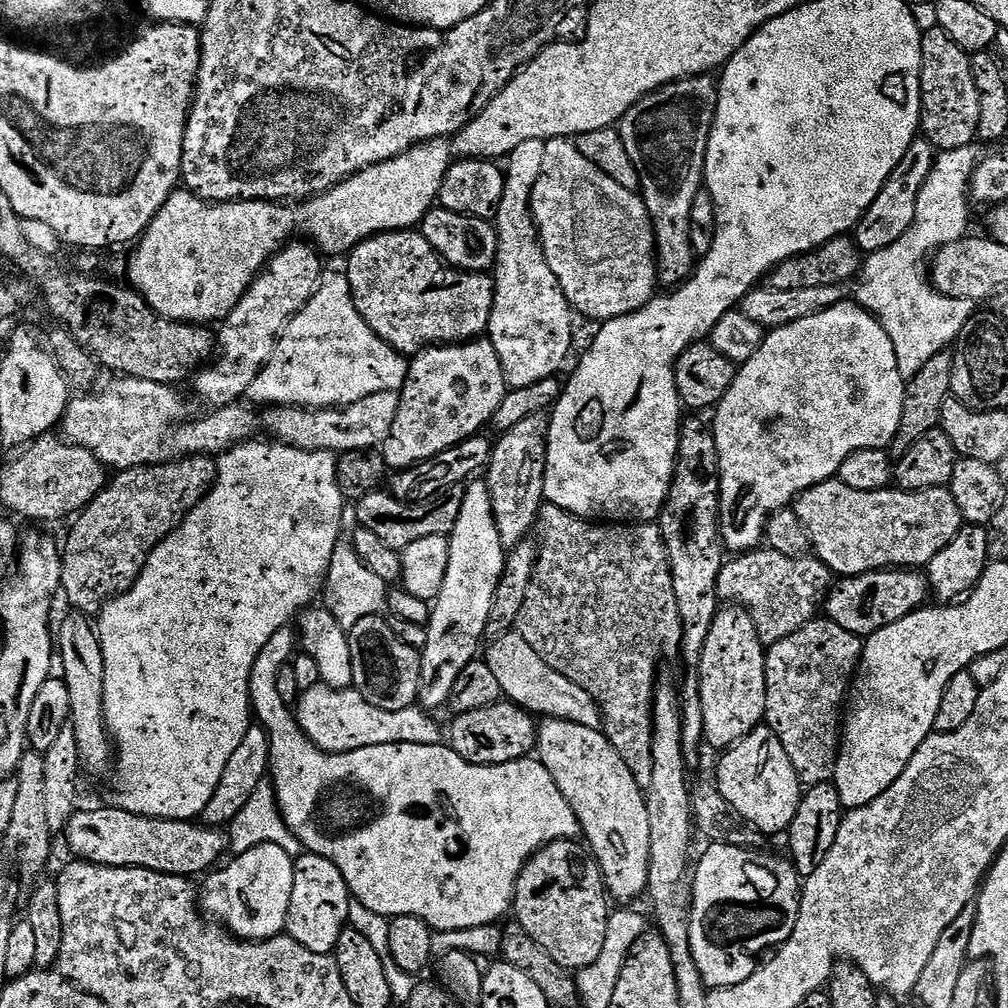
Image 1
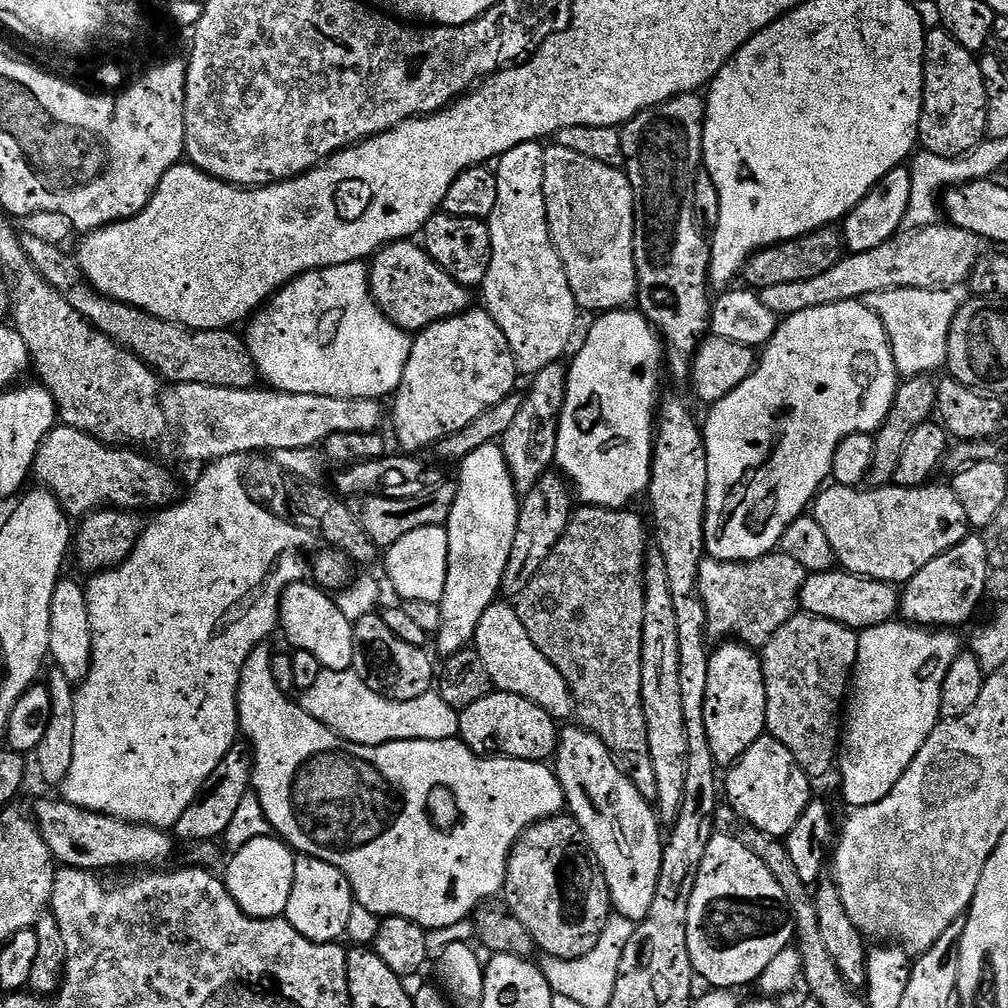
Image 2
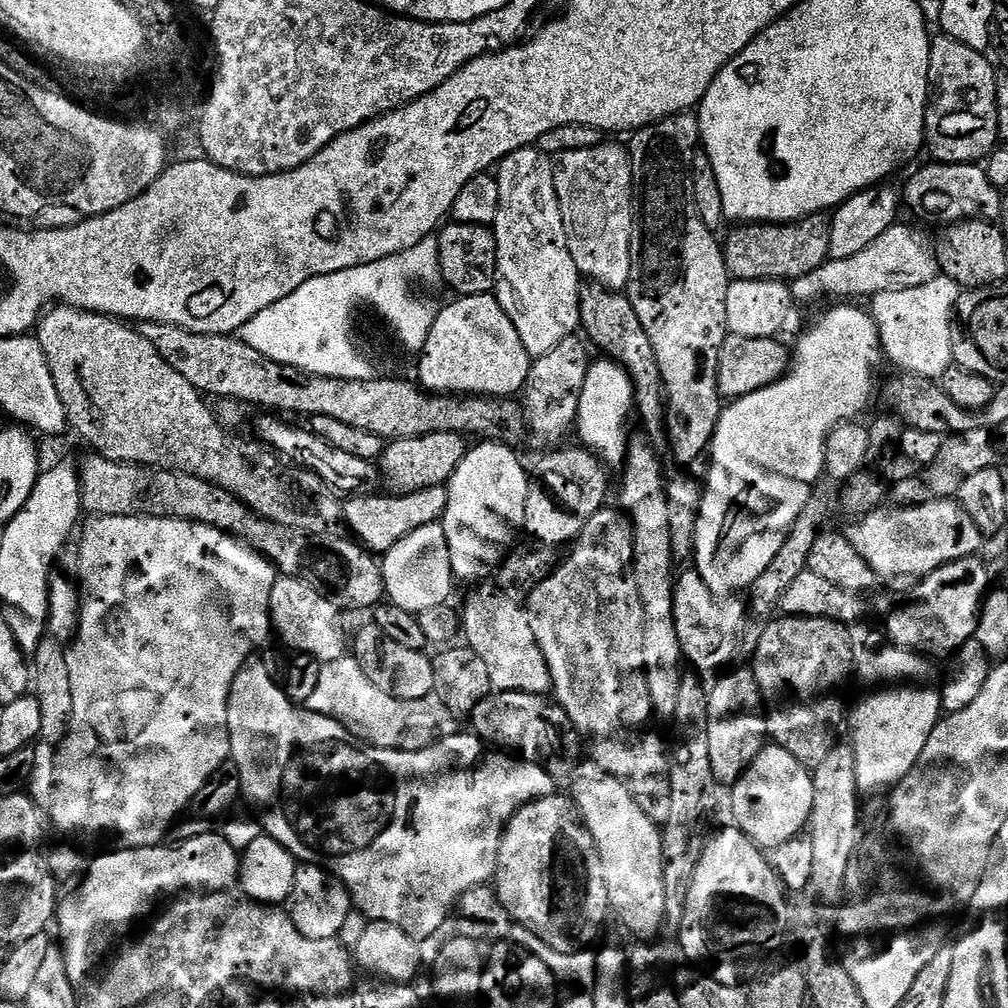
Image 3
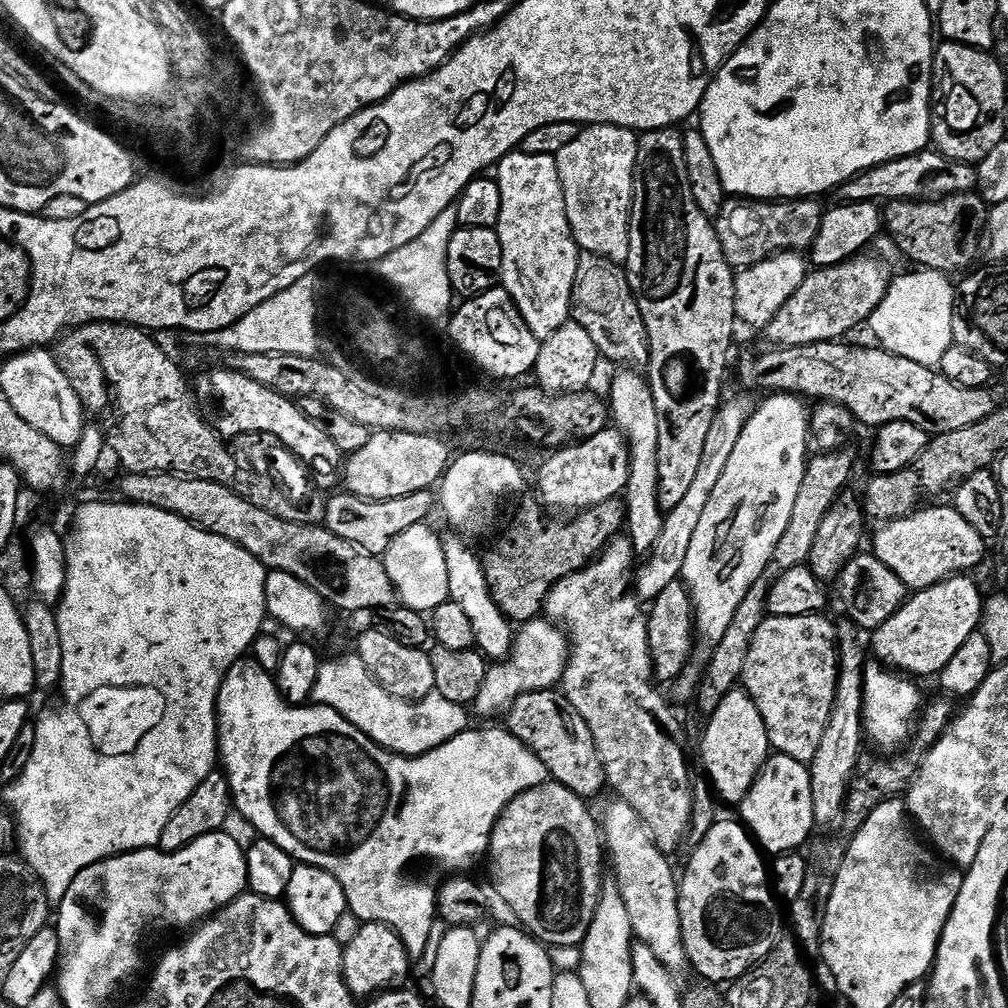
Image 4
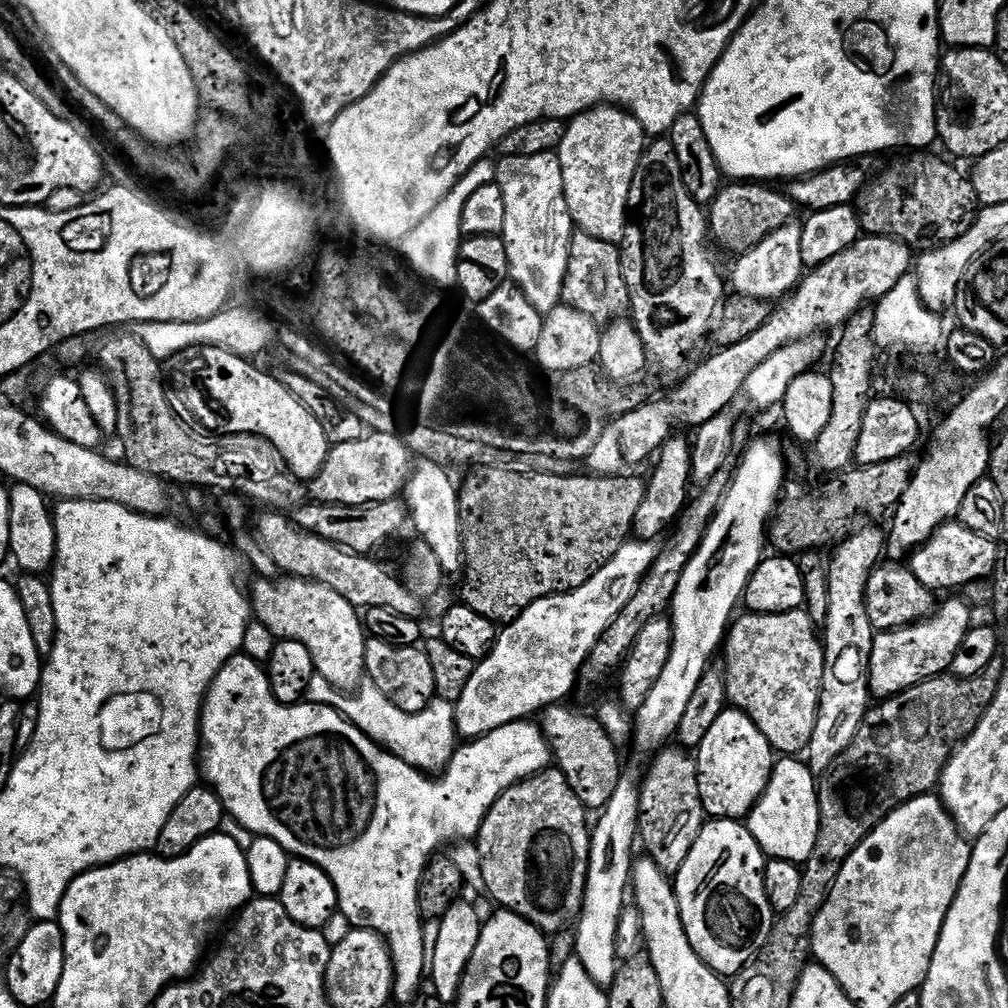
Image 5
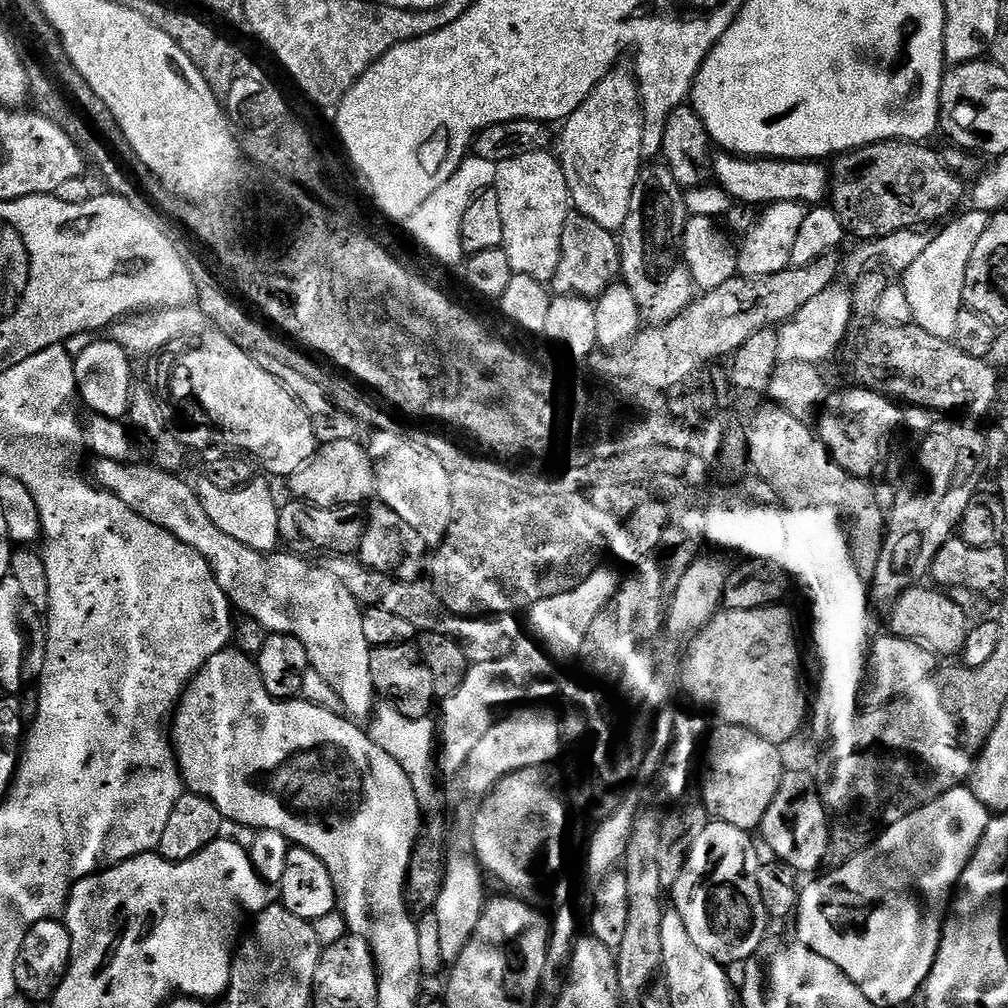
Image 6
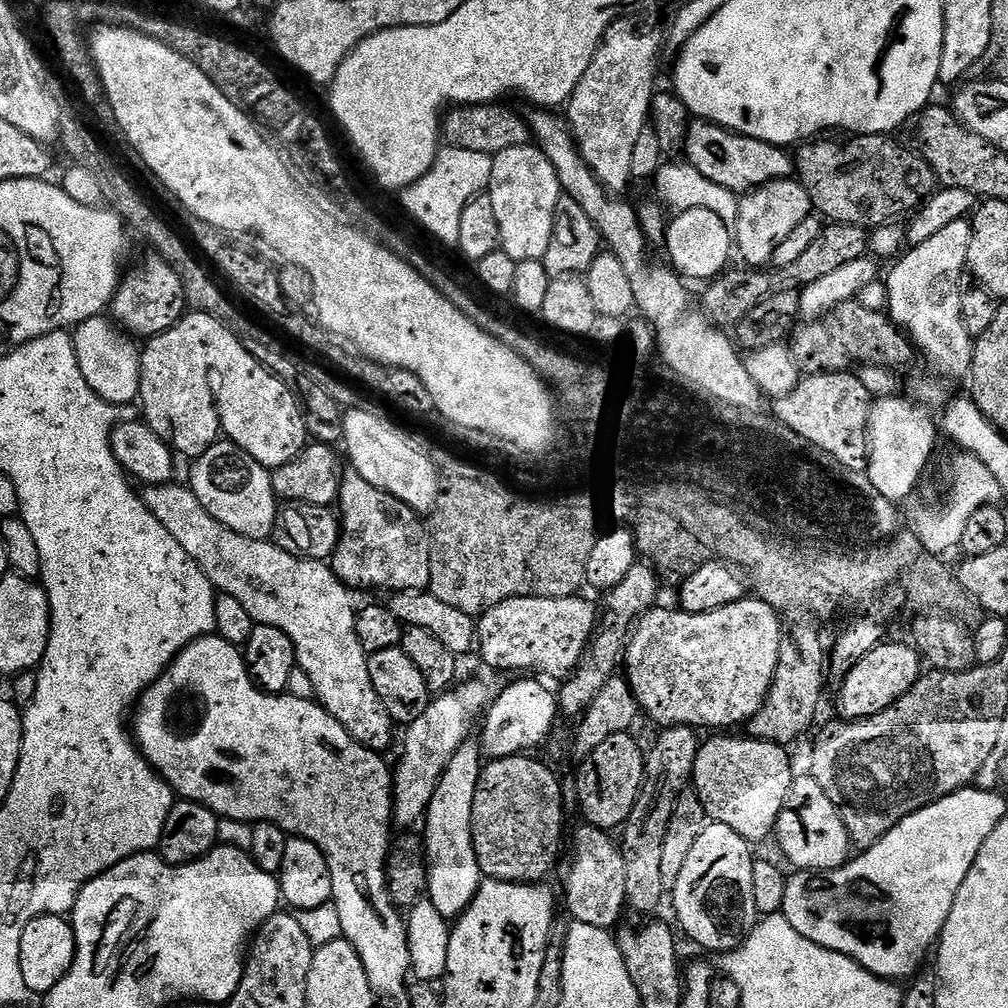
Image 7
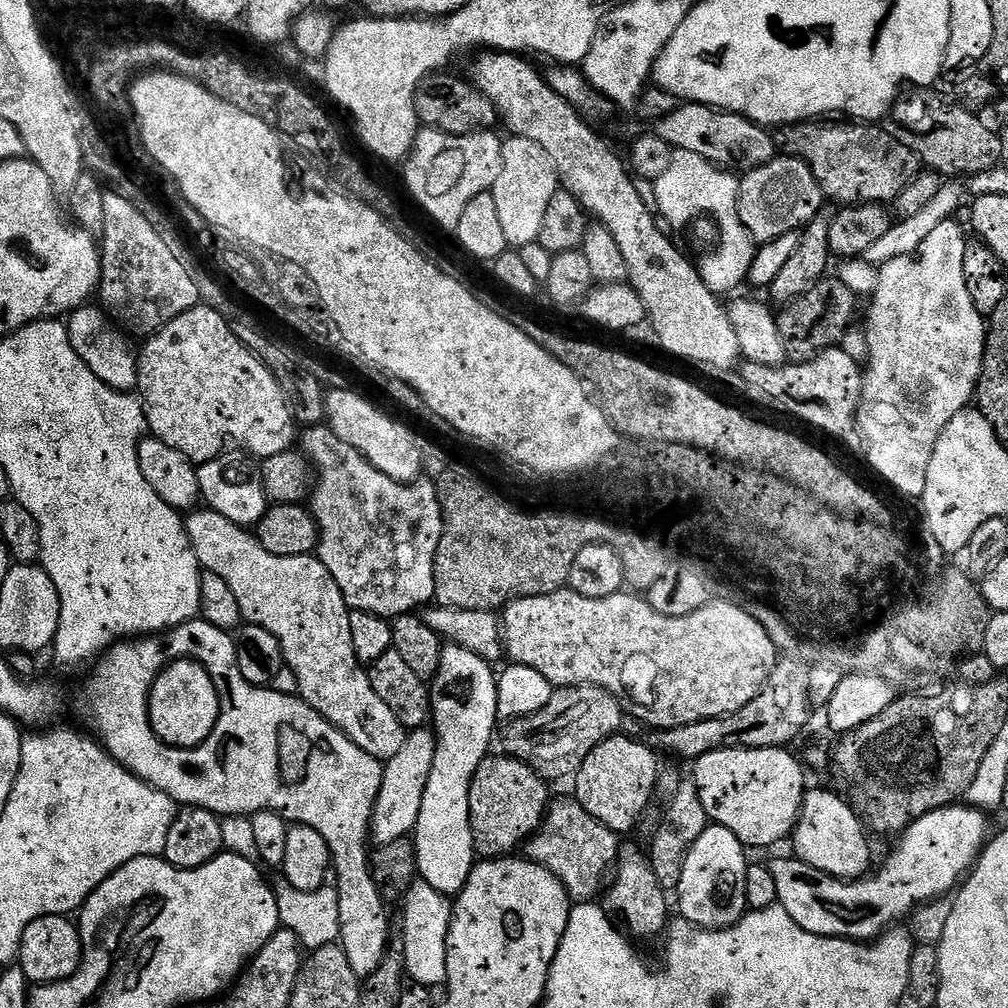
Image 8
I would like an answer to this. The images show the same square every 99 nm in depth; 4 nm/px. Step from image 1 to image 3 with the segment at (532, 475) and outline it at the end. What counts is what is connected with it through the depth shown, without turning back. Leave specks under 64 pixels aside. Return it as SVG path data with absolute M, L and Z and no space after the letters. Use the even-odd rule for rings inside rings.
M575 335L567 336L558 342L558 346L554 346L554 350L550 350L550 354L542 354L532 361L532 369L522 393L522 407L530 440L532 436L536 444L558 441L576 423L578 402L582 398L582 386L586 382L590 363L589 345L583 339L576 339Z

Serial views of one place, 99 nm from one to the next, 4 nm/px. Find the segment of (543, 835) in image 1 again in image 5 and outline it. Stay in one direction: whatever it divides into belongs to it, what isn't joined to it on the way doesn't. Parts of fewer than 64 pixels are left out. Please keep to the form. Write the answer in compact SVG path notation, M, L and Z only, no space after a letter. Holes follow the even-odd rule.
M237 654L218 670L214 682L208 688L208 694L204 697L204 710L200 718L202 729L202 776L204 776L211 788L216 791L218 798L224 804L225 813L231 819L242 822L246 830L250 830L256 836L268 836L274 842L278 842L293 857L309 860L311 864L317 864L322 871L334 882L336 887L336 903L339 912L358 928L369 928L372 932L384 938L388 943L388 949L392 955L392 965L396 981L392 987L392 994L395 1003L412 1004L416 1000L416 995L420 992L420 983L425 983L426 975L423 970L425 961L425 951L423 949L423 926L425 921L420 915L420 883L422 874L428 867L428 861L433 855L441 851L440 848L447 840L451 842L471 841L479 837L480 827L484 821L485 814L494 806L494 802L510 786L514 786L519 780L530 778L534 774L543 772L549 767L553 759L552 749L548 746L548 741L544 738L541 725L539 723L530 724L527 719L516 720L512 724L504 725L495 729L488 735L473 739L471 742L464 742L457 747L456 753L452 755L452 760L448 767L444 769L439 778L433 778L425 774L420 769L402 762L394 753L388 752L380 745L375 744L358 726L350 723L346 717L327 708L324 704L314 704L311 702L301 702L299 704L283 704L272 697L272 687L268 681L267 671L258 662L254 662L249 656Z

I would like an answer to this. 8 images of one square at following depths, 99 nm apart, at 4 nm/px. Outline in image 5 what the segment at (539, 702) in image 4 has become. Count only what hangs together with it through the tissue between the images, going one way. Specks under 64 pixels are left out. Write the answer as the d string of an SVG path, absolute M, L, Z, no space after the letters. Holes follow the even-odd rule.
M559 703L543 710L542 731L544 738L548 741L549 748L552 749L555 763L560 771L566 774L570 786L576 791L584 807L589 810L603 810L610 802L610 798L613 797L614 790L617 789L620 780L622 771L622 763L620 764L621 749L611 740L607 727L595 715L592 715L593 717L576 716L574 709L566 707L563 703Z

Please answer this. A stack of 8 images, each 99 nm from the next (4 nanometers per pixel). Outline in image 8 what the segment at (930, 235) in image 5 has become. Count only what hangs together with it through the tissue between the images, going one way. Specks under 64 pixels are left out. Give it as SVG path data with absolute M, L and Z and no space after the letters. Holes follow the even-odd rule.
M805 122L803 124L785 124L784 127L775 129L774 139L776 141L777 149L779 149L783 155L798 158L802 162L806 162L806 166L810 166L810 170L814 174L814 178L818 182L818 186L822 191L824 191L824 195L829 201L837 200L837 205L840 206L851 206L854 204L879 204L881 206L888 206L898 198L898 194L902 194L902 190L906 190L906 186L910 186L910 182L912 179L914 179L915 176L920 175L922 171L922 165L919 155L917 155L914 150L912 153L913 145L905 141L898 141L896 138L891 137L883 126L877 126L872 122L840 122L844 124L828 123L832 122Z

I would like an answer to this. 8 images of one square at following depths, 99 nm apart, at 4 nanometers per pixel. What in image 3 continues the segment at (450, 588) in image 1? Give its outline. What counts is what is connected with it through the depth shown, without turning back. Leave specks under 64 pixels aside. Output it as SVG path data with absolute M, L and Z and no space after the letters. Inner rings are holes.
M480 442L469 447L458 470L448 481L448 501L442 521L449 546L453 577L480 582L491 570L499 569L509 555L512 544L512 524L508 520L523 521L526 514L526 494L529 469L516 457L517 449L506 444Z

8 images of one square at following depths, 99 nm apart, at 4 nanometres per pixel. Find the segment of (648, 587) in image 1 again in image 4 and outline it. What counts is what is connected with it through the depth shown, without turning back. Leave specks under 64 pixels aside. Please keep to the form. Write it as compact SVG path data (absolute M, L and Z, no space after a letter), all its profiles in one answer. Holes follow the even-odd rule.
M624 534L617 536L592 563L554 585L544 603L543 615L557 629L563 630L570 641L562 694L570 706L586 718L586 726L590 726L590 734L594 734L594 746L598 746L598 754L604 763L607 787L613 788L619 799L634 806L658 850L673 854L679 850L680 843L685 843L692 827L694 779L688 773L688 756L680 741L680 724L672 717L672 708L664 701L663 694L656 689L658 684L654 679L648 641L648 618L641 601L630 591L634 584L632 556L631 540ZM601 730L608 732L608 736L600 736ZM600 740L604 740L604 744L600 744Z

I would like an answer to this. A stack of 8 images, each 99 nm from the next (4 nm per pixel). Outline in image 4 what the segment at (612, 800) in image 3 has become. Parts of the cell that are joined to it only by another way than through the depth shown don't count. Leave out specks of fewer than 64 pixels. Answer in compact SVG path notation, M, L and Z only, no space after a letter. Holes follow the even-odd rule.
M613 799L613 804L602 816L602 839L610 853L610 868L616 871L614 881L620 887L622 899L626 902L626 908L630 912L632 923L632 935L639 943L650 946L658 957L658 962L666 966L671 972L683 973L683 968L689 967L688 955L682 942L682 926L680 925L680 890L678 887L677 873L672 873L672 864L665 853L658 850L658 846L652 841L652 835L648 833L648 827L642 822L642 818L625 800Z

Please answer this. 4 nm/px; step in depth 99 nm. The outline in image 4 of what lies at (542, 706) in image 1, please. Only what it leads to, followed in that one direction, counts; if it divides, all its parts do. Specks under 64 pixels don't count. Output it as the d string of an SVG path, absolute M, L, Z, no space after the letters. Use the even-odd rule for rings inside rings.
M455 534L443 537L446 556L447 577L449 578L449 596L451 603L462 606L466 618L470 618L470 626L474 629L475 647L483 652L492 662L505 659L512 650L514 639L514 624L495 602L492 601L490 586L486 582L484 566L479 555L468 552L463 539Z

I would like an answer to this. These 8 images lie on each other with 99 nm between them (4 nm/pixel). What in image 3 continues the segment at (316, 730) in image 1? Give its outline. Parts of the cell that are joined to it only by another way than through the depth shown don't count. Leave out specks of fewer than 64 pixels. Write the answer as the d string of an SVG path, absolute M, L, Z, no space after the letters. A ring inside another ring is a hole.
M346 654L329 664L320 665L318 674L318 687L314 689L306 705L309 712L317 712L323 716L334 718L350 734L354 734L359 740L367 742L373 748L397 748L403 752L413 752L419 748L429 748L431 744L436 744L444 740L447 736L455 736L461 731L457 713L449 710L434 694L426 698L417 700L399 700L390 698L390 694L378 690L370 678L366 678L366 673L355 658L355 655Z

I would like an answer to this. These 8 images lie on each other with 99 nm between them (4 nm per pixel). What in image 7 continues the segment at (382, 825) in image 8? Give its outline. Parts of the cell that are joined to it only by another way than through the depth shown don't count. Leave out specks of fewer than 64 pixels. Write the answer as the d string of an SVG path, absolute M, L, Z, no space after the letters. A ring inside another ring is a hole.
M472 680L466 684L459 683L433 697L421 717L405 727L404 753L400 761L394 764L392 781L392 814L397 825L408 830L411 824L419 825L428 814L430 798L434 798L434 790L440 785L450 758L469 739L469 732L474 720L487 709L494 698L494 688L480 680Z

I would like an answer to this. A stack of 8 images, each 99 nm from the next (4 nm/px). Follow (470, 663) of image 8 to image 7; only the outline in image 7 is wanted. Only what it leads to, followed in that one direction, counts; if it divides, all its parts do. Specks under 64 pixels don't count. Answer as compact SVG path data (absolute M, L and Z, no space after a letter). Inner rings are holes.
M465 742L456 751L454 758L450 758L440 785L434 790L434 798L430 798L428 814L422 821L424 849L428 855L426 896L448 922L455 921L468 909L482 883L482 873L472 841L474 790L478 786L482 767L482 748L479 743L472 743Z

